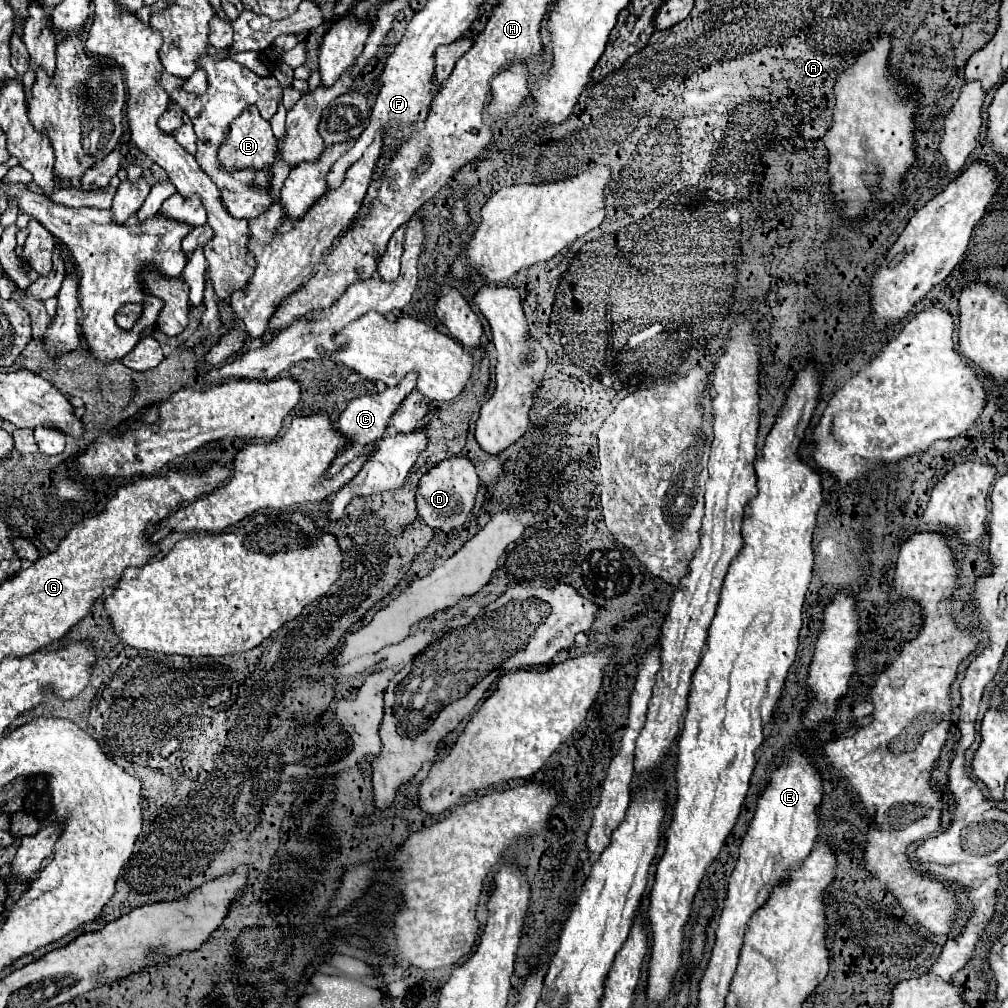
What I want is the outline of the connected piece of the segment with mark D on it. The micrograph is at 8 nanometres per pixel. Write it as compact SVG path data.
M459 456L445 458L421 478L419 488L417 488L417 494L419 494L417 512L425 520L425 524L435 530L449 532L453 528L461 528L473 510L477 486L479 486L479 478L469 458L459 458Z

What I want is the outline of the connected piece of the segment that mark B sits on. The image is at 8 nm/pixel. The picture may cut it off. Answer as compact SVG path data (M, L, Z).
M255 106L247 108L239 118L231 122L227 140L219 146L217 160L227 172L237 172L243 168L259 170L271 164L275 154L275 136L271 124L263 120Z

